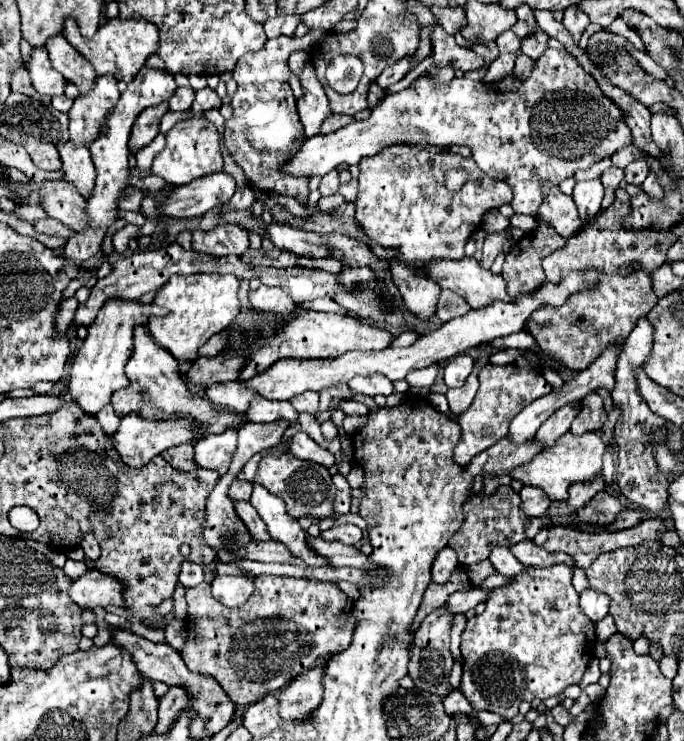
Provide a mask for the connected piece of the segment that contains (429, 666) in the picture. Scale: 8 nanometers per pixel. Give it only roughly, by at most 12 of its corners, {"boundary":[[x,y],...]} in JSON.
{"boundary":[[448,605],[434,609],[414,633],[410,677],[416,689],[446,697]]}

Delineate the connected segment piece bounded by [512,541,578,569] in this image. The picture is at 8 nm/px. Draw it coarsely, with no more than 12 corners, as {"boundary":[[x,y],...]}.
{"boundary":[[534,541],[516,543],[512,553],[528,567],[564,563],[578,567],[566,553],[548,553]]}

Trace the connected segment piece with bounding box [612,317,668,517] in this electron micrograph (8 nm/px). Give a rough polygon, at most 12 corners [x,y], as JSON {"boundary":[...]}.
{"boundary":[[640,317],[620,355],[612,399],[620,417],[616,483],[660,517],[668,501],[648,427],[666,423],[638,393],[652,323]]}

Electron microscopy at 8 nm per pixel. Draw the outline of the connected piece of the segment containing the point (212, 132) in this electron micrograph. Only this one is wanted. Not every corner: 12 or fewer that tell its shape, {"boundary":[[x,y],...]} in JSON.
{"boundary":[[176,123],[152,175],[186,185],[222,171],[216,127]]}

